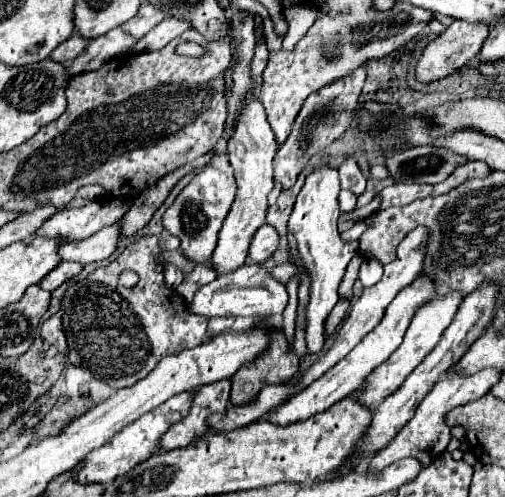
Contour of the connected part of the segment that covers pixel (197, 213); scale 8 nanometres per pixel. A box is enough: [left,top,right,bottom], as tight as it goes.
[163,154,235,264]

